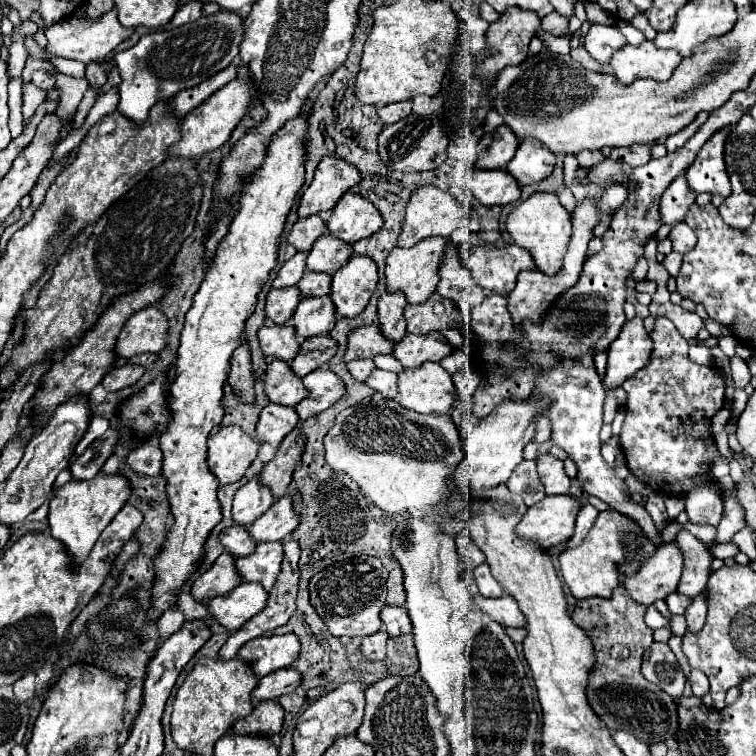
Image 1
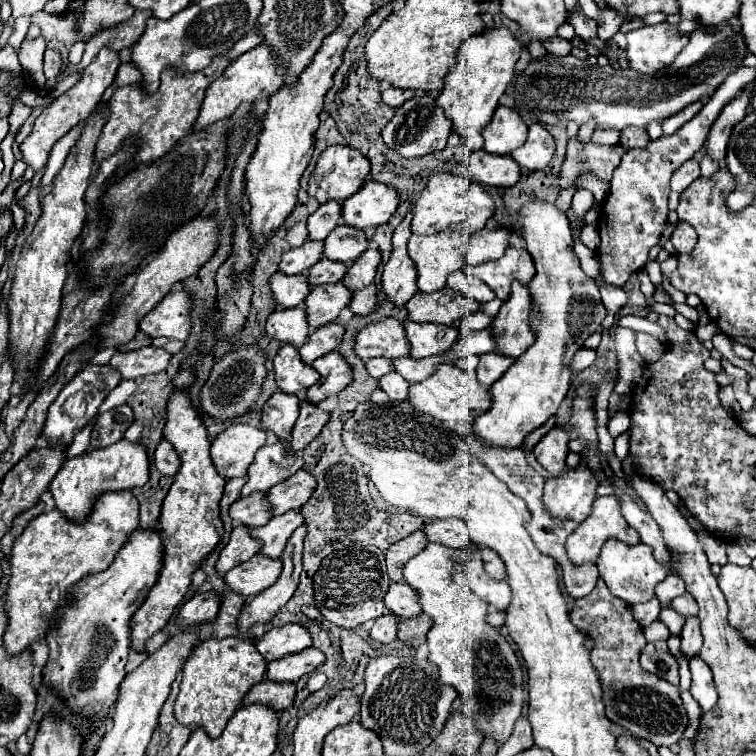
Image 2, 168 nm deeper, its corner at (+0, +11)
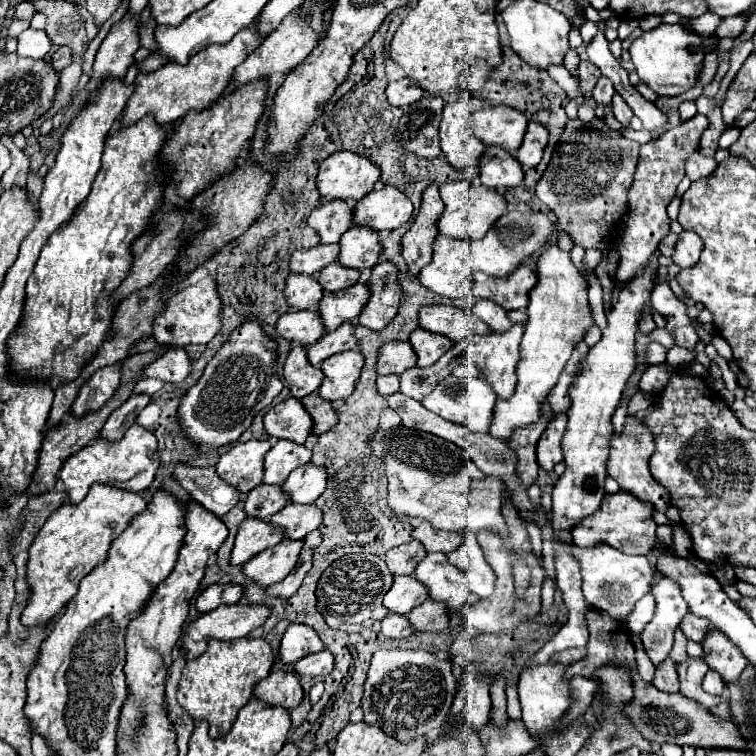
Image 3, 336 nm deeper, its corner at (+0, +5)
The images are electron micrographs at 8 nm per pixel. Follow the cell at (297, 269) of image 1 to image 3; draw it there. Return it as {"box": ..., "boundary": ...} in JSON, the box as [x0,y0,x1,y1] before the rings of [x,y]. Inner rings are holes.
{"box":[290,244,340,274],"boundary":[[[318,244],[310,250],[300,250],[292,254],[290,270],[298,274],[318,274],[324,266],[336,262],[340,252],[338,244]]]}

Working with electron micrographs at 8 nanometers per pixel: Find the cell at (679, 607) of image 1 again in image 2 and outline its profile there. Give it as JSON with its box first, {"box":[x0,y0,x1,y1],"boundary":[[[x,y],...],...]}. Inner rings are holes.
{"box":[672,592,698,616],"boundary":[[[684,592],[684,594],[678,596],[678,598],[674,598],[674,600],[672,600],[672,608],[674,608],[678,614],[682,614],[682,616],[698,614],[698,604],[696,604],[696,600],[694,600],[688,592]]]}

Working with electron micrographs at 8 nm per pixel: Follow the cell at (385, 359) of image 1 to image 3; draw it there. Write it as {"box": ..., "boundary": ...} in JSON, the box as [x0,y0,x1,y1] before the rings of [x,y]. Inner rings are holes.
{"box":[400,340,472,402],"boundary":[[[470,340],[454,344],[434,366],[406,370],[400,376],[400,392],[420,402],[426,394],[430,394],[436,388],[438,382],[442,382],[466,358],[466,348],[470,344],[472,344]]]}

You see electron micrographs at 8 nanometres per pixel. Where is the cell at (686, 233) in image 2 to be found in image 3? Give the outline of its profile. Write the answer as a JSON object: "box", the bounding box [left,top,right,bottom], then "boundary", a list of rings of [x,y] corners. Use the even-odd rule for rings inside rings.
{"box":[674,230,704,268],"boundary":[[[684,230],[676,242],[676,250],[674,250],[674,264],[678,264],[680,268],[690,268],[698,262],[700,258],[700,252],[704,248],[704,242],[702,238],[696,234],[696,232],[690,232],[690,230]]]}

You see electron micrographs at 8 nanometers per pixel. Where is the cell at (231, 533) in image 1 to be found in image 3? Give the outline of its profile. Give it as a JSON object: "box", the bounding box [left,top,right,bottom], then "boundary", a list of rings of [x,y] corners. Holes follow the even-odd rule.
{"box":[244,484,290,520],"boundary":[[[260,484],[246,496],[244,510],[248,516],[266,520],[278,510],[282,510],[282,506],[286,506],[288,502],[290,498],[282,494],[282,488],[278,484]]]}

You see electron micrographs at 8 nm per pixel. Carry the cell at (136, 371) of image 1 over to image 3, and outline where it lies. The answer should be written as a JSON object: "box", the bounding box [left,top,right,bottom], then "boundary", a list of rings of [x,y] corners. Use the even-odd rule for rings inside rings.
{"box":[146,348,190,382],"boundary":[[[170,348],[156,362],[146,366],[146,378],[160,378],[166,382],[182,382],[190,374],[190,358],[184,348]]]}

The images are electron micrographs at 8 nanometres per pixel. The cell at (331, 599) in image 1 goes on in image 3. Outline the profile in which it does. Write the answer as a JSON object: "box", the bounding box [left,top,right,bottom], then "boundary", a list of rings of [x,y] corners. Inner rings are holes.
{"box":[316,554,392,632],"boundary":[[[348,554],[342,556],[338,562],[328,566],[328,570],[320,576],[316,598],[318,598],[318,612],[324,616],[326,624],[334,630],[342,632],[362,632],[374,626],[388,616],[388,610],[382,604],[384,594],[392,586],[392,574],[386,562],[374,554]],[[356,588],[356,590],[348,590]],[[364,588],[364,594],[360,592]]]}

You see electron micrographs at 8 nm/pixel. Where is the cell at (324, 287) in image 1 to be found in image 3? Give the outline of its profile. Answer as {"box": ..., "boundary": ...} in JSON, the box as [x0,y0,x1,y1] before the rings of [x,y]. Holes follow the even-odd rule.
{"box":[318,262,360,292],"boundary":[[[338,262],[328,264],[328,266],[320,272],[320,276],[318,276],[318,282],[320,282],[320,286],[324,288],[324,292],[344,290],[344,288],[348,288],[348,286],[354,286],[358,280],[360,280],[360,272],[358,272],[358,270],[340,266]]]}

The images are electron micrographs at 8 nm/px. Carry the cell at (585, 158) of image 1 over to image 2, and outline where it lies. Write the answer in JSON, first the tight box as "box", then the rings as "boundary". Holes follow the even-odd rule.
{"box":[591,128,620,145],"boundary":[[[597,128],[592,137],[591,141],[598,145],[615,145],[619,142],[620,131],[614,129]]]}

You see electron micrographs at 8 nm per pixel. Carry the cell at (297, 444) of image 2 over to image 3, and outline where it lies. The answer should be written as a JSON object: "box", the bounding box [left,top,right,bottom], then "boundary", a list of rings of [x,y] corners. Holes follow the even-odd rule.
{"box":[302,392,336,436],"boundary":[[[312,392],[306,398],[302,398],[302,404],[314,420],[314,436],[328,432],[336,424],[336,410],[318,392]]]}

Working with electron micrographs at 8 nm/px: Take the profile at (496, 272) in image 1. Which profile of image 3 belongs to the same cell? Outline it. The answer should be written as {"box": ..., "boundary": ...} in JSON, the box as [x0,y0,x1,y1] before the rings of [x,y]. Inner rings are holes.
{"box":[474,264,538,310],"boundary":[[[522,264],[508,278],[490,278],[482,272],[474,274],[474,296],[486,298],[504,310],[518,310],[528,306],[528,292],[538,284],[536,272]]]}

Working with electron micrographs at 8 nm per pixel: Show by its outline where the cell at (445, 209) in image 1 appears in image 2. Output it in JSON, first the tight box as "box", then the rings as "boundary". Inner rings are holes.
{"box":[412,174,494,234],"boundary":[[[434,174],[426,182],[422,194],[412,204],[412,234],[436,234],[448,228],[460,228],[468,222],[472,232],[480,230],[494,214],[492,198],[470,178],[454,174]]]}

